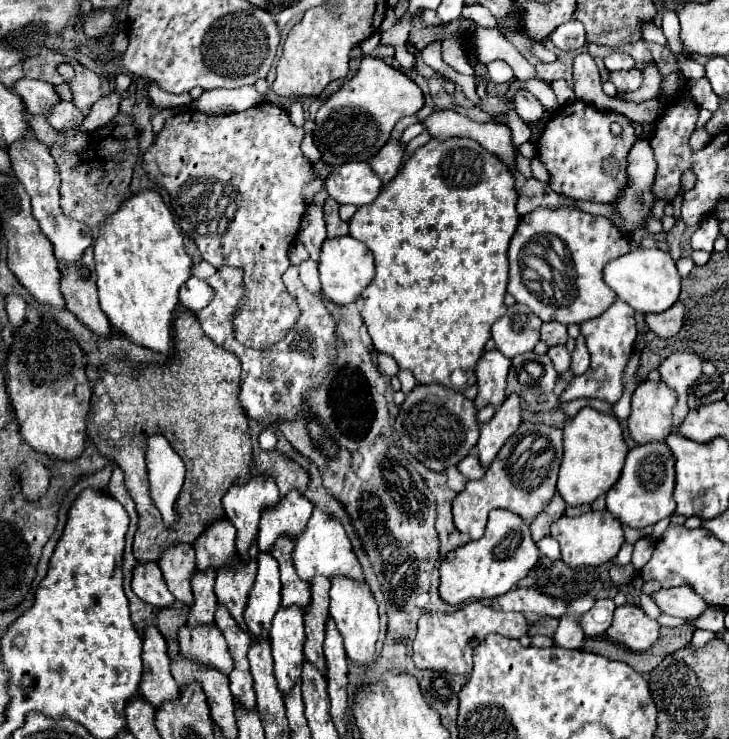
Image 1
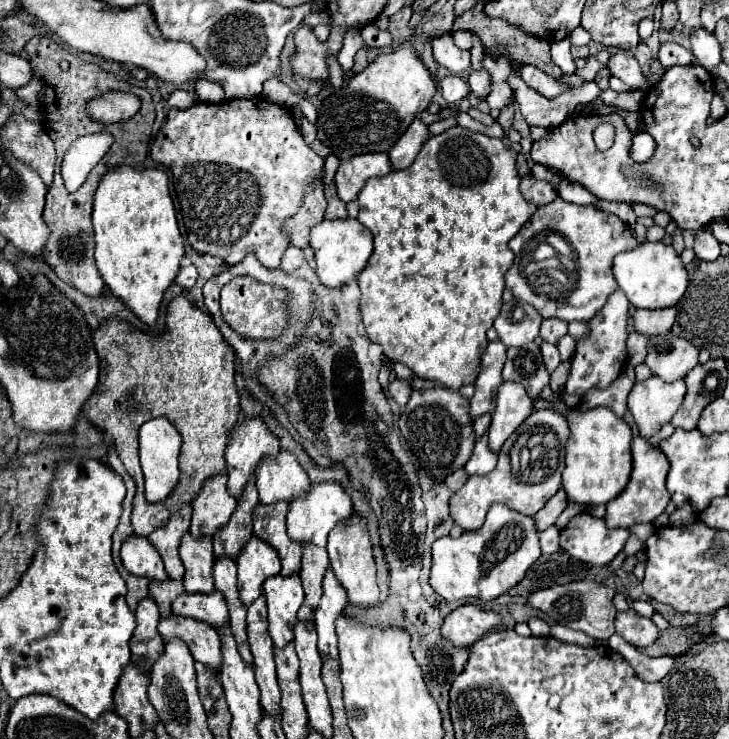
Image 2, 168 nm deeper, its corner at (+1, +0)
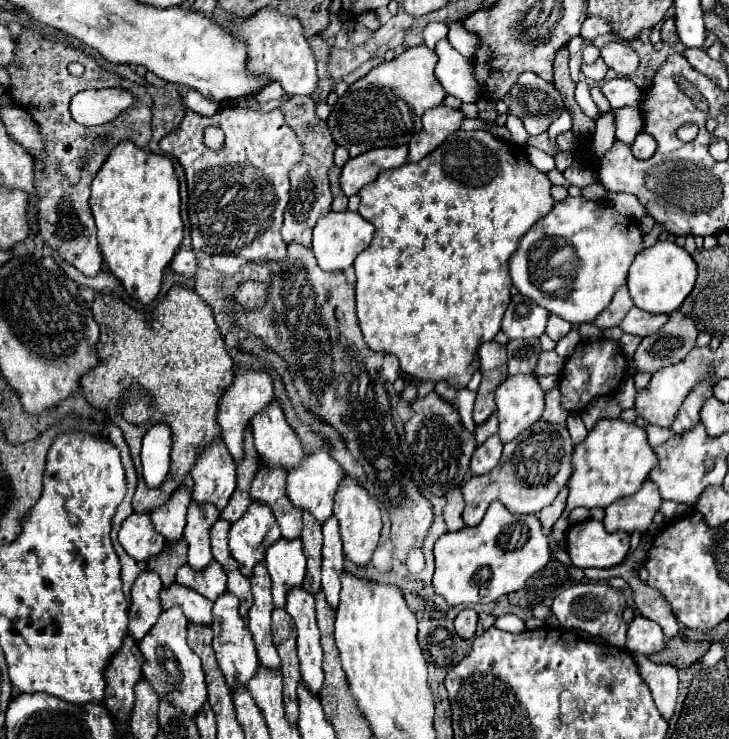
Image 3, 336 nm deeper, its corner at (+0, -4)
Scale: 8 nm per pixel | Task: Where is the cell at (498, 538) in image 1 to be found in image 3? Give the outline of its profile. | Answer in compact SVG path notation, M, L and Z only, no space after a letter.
M492 502L484 520L474 528L462 528L438 538L434 546L434 590L450 606L496 602L514 590L520 590L526 580L542 570L550 560L548 540L536 516L528 518L510 514L500 502Z

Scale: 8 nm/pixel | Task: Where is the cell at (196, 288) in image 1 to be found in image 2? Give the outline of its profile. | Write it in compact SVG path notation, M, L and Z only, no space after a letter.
M189 264L189 266L181 266L179 272L177 272L175 282L181 284L183 288L191 290L191 288L195 286L195 282L197 282L197 270L195 270L195 266L193 266L193 264Z

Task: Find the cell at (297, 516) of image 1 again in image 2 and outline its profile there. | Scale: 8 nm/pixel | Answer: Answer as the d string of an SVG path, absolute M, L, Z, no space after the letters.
M279 450L275 458L263 458L255 470L255 476L259 500L263 504L275 504L279 500L291 502L293 496L305 494L311 484L307 472L287 450Z

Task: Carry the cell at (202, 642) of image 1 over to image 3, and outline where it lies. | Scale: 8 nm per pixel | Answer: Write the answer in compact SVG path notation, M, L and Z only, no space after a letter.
M212 560L212 564L204 572L192 572L190 566L182 566L176 574L176 582L204 594L204 598L212 602L216 602L216 598L220 598L220 594L224 594L226 590L226 574L216 560Z

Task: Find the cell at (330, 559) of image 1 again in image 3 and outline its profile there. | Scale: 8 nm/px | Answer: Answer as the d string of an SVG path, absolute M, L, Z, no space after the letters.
M314 452L304 460L300 468L288 474L286 492L292 506L300 510L308 510L316 518L316 522L324 524L326 518L332 516L332 504L334 504L332 498L336 494L336 486L340 486L340 478L344 478L344 470L340 468L340 464L334 458L330 458L330 454L326 452Z

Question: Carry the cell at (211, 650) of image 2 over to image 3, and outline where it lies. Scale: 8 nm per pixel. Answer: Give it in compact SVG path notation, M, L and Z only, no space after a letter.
M172 584L168 590L160 592L160 602L162 612L170 610L172 606L180 606L188 622L192 622L194 626L210 626L212 622L212 602L196 594L194 590Z

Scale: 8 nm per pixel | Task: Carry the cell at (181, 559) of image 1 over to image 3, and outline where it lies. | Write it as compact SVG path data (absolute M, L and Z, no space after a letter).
M192 480L184 482L180 490L172 494L166 506L154 510L152 514L152 524L158 530L158 534L164 536L166 544L178 542L182 538L182 530L186 526L186 512L192 502Z

